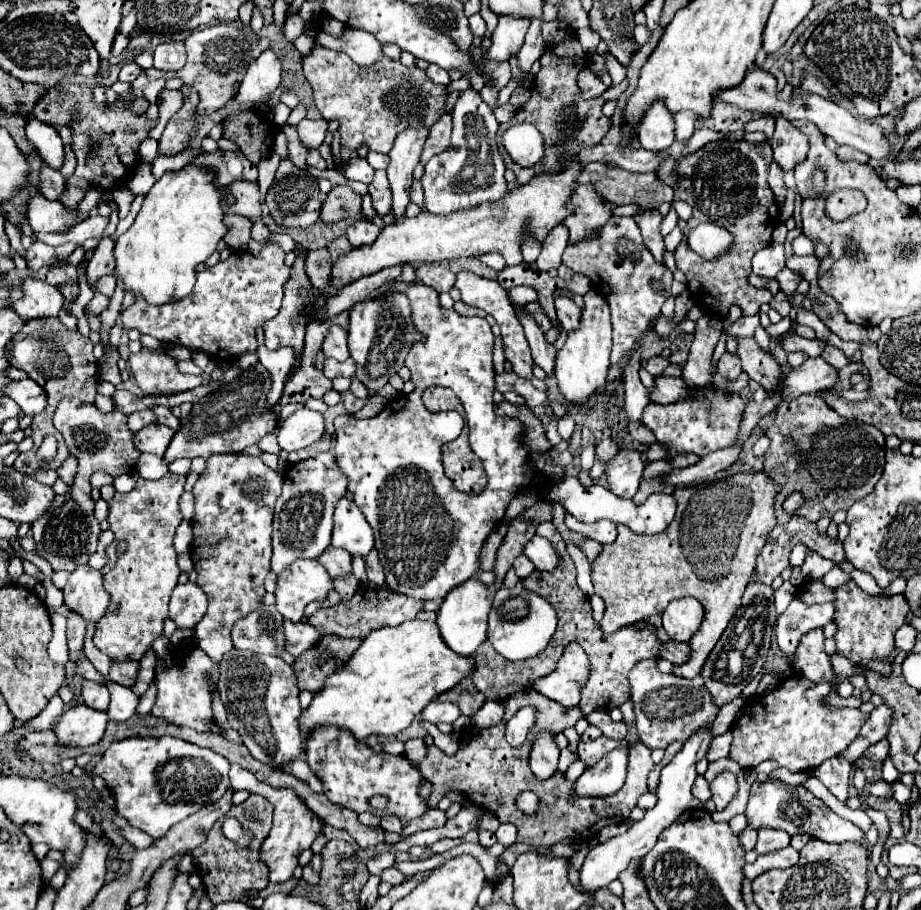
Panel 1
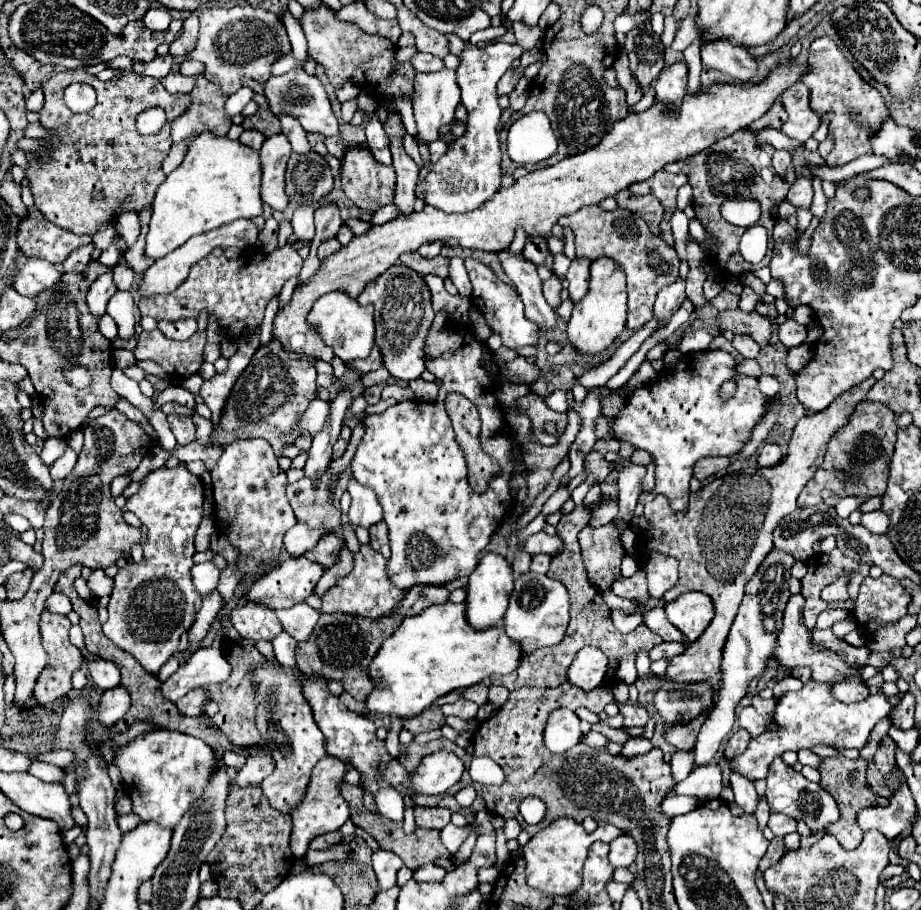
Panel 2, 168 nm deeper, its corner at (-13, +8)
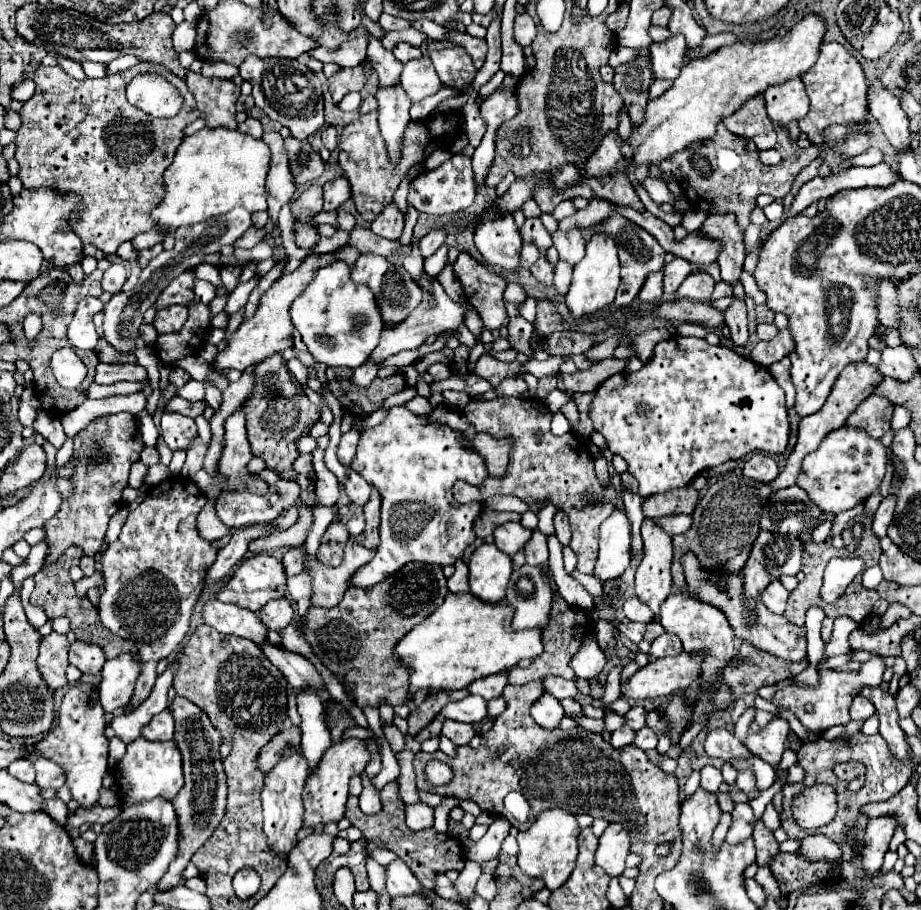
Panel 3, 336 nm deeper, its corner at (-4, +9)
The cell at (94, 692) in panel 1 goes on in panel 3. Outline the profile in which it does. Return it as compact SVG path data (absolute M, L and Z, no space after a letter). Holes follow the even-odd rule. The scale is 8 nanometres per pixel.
M75 640L69 648L69 662L79 668L83 674L97 674L103 668L105 654L99 646L91 642Z

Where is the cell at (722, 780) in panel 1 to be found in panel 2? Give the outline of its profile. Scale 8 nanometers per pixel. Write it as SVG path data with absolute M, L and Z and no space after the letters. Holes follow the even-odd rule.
M732 773L730 775L730 785L734 791L734 803L738 807L742 807L746 813L754 813L756 805L758 805L758 797L754 791L754 781L740 775L740 773Z

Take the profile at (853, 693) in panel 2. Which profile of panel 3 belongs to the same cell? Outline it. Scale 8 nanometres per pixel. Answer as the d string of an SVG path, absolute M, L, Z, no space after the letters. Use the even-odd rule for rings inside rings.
M857 696L851 704L851 718L853 720L867 720L869 716L873 716L875 708L871 704L871 700L867 700L865 696Z

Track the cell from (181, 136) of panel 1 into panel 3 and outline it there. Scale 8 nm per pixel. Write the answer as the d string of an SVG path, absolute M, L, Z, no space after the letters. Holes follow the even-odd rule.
M187 72L185 78L191 94L197 100L201 116L207 120L209 128L237 128L235 124L235 104L241 96L241 88L233 80L207 78L199 72Z

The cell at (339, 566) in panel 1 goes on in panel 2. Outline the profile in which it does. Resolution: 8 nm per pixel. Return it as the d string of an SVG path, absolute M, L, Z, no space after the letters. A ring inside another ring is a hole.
M332 533L332 535L324 535L318 541L318 545L312 551L304 553L304 555L328 569L328 567L334 567L338 563L342 547L344 547L344 537L338 535L338 533Z

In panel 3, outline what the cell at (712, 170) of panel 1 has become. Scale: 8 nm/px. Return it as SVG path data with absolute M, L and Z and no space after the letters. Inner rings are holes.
M719 122L717 132L705 140L705 142L693 142L691 146L683 148L681 152L673 154L671 158L661 162L663 172L671 172L677 178L677 184L689 198L691 206L695 210L707 212L707 214L737 214L739 226L743 230L749 226L749 214L755 208L755 200L759 194L769 196L785 196L791 190L791 184L795 176L811 164L819 156L819 146L809 146L797 158L781 160L777 166L765 166L759 162L759 150L751 146L751 142L735 138L723 122Z

